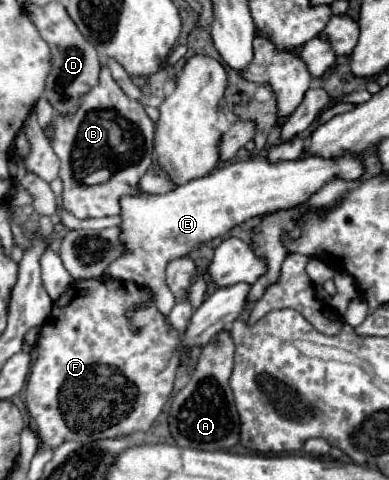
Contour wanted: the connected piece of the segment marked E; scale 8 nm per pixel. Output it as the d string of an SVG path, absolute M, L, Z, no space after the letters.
M345 155L337 161L299 157L295 161L279 163L269 163L265 157L257 157L213 169L213 173L179 185L163 195L137 193L121 197L119 241L125 251L107 267L105 275L151 287L157 297L155 301L159 311L167 317L175 305L175 297L165 285L165 267L169 261L189 255L199 245L225 235L235 225L241 225L251 217L263 217L271 211L289 209L303 203L333 177L357 179L361 173L363 165L355 155Z

